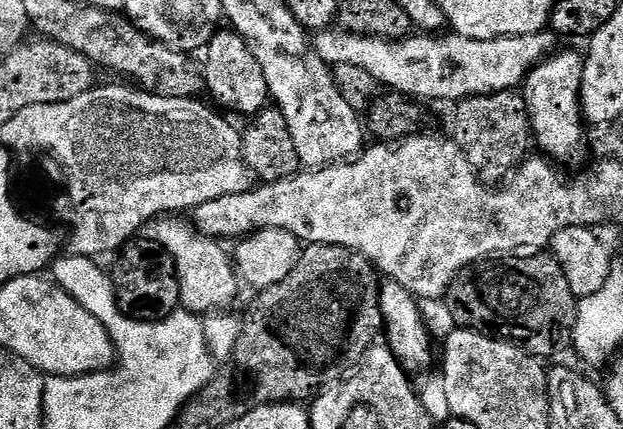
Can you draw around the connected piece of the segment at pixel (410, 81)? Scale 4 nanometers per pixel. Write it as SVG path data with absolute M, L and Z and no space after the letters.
M330 27L314 36L313 46L328 66L356 65L372 74L376 84L385 85L396 94L419 101L427 99L456 103L475 95L518 88L532 67L542 63L556 50L555 42L556 36L547 29L538 31L536 35L516 35L513 39L475 39L454 33L421 33L406 39L387 40Z

